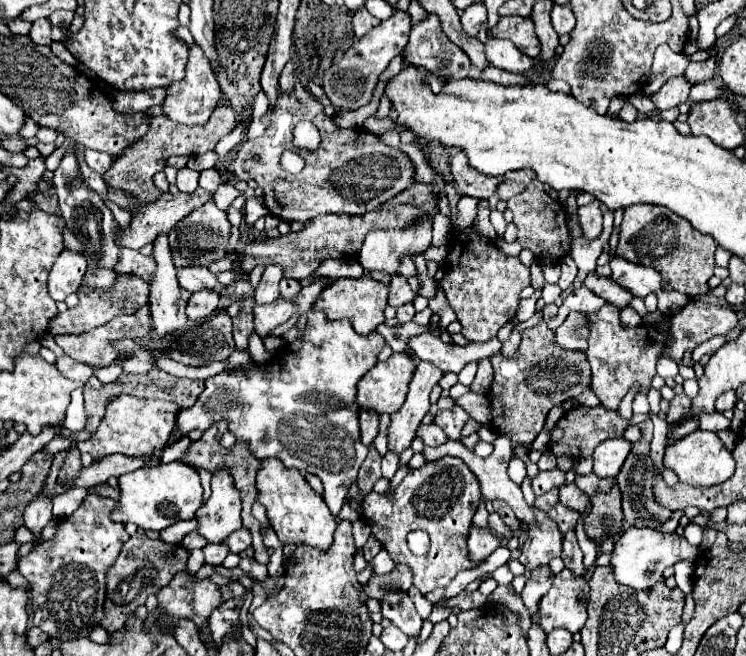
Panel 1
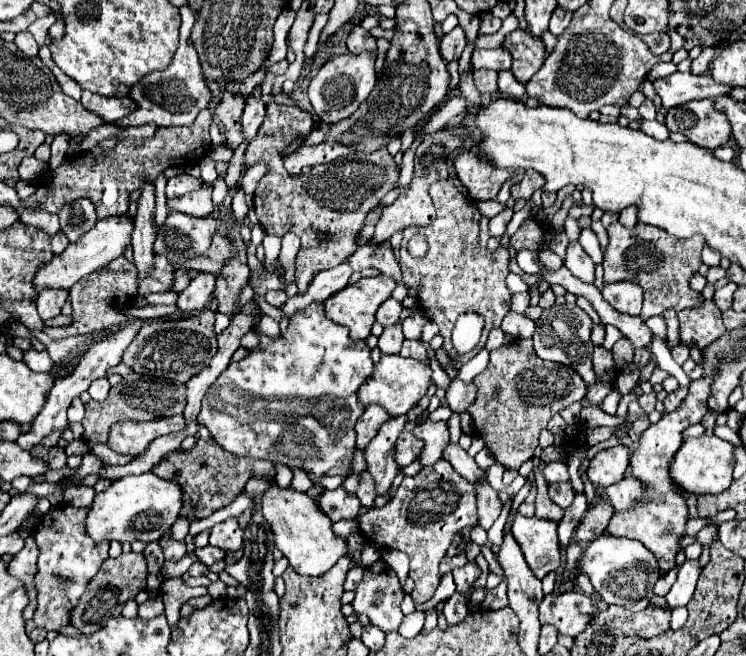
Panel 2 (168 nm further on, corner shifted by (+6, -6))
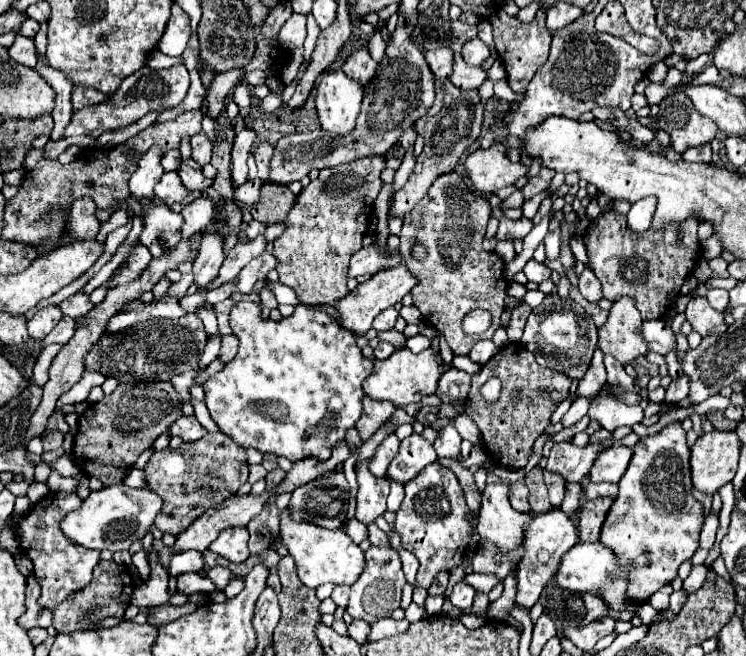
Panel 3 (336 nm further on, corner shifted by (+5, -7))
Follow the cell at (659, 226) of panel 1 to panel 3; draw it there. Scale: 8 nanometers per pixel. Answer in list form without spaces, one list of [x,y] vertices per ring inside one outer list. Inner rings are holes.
[[[614,210],[598,216],[590,224],[584,244],[590,260],[588,266],[602,282],[604,298],[614,302],[620,296],[632,296],[642,312],[642,320],[662,318],[672,308],[674,298],[680,294],[680,288],[686,276],[692,272],[700,252],[696,220],[688,220],[682,224],[682,228],[666,230],[664,240],[654,242],[648,240],[648,236],[630,232],[626,218]]]

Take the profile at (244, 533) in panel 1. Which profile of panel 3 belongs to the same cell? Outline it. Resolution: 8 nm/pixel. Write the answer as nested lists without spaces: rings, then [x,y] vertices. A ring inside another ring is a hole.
[[[188,550],[188,552],[180,552],[172,558],[168,572],[172,576],[180,576],[180,574],[186,574],[186,572],[200,572],[200,570],[204,570],[204,566],[206,566],[206,562],[204,562],[202,552]]]

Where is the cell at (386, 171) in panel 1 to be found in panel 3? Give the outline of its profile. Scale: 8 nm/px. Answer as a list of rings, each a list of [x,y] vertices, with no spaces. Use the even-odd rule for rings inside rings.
[[[384,156],[358,158],[348,164],[332,166],[320,170],[320,176],[302,188],[294,206],[284,218],[284,232],[274,240],[274,256],[280,260],[276,266],[280,282],[290,286],[302,304],[334,304],[348,294],[346,288],[346,268],[350,256],[362,248],[362,238],[368,232],[370,218],[374,212],[374,200],[382,188],[380,174],[386,168]]]

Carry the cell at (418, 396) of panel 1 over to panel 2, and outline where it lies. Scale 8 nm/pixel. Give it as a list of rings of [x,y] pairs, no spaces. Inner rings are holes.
[[[391,417],[387,423],[383,423],[383,427],[379,429],[377,437],[365,447],[365,463],[367,463],[367,471],[375,481],[375,493],[377,497],[385,495],[393,483],[393,479],[399,473],[399,467],[393,459],[393,449],[395,449],[395,441],[399,437],[399,433],[403,431],[407,423],[407,417]]]

